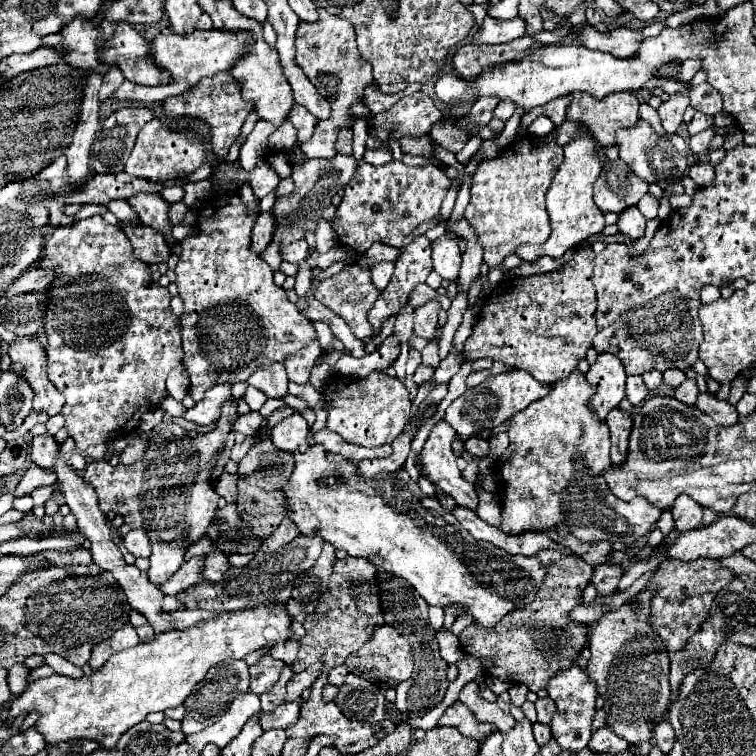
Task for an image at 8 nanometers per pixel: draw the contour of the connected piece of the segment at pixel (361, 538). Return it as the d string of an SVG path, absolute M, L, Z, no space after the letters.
M321 445L309 447L307 453L293 453L293 459L295 469L281 491L285 495L289 519L297 525L299 533L317 533L335 549L343 549L351 557L365 557L381 571L405 579L427 601L427 605L441 605L445 609L451 603L459 603L465 613L473 617L473 623L491 631L509 611L531 603L543 585L547 569L537 557L513 557L507 551L493 547L491 543L473 539L461 527L461 523L453 519L453 515L447 517L449 513L441 507L437 497L425 495L419 489L417 481L413 481L405 469L375 475L375 479L357 481L357 465L351 461L341 465L327 461L325 449Z

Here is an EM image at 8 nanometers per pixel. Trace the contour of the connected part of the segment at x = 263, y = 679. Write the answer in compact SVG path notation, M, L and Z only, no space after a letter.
M263 655L253 667L249 667L249 673L251 673L251 691L261 695L265 691L269 691L277 679L279 679L279 673L285 665L277 659L273 659L271 655Z

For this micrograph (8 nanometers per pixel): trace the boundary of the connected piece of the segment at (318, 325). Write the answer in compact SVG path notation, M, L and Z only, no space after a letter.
M315 322L315 330L318 334L320 346L323 351L330 352L333 348L333 333L329 326L323 322Z

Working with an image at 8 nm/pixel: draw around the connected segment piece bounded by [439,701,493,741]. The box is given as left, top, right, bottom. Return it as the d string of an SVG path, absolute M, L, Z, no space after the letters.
M453 703L445 715L439 719L439 725L451 725L451 727L457 727L463 735L475 739L475 741L481 741L485 735L491 733L493 725L489 723L477 723L475 715L463 705L463 703Z

